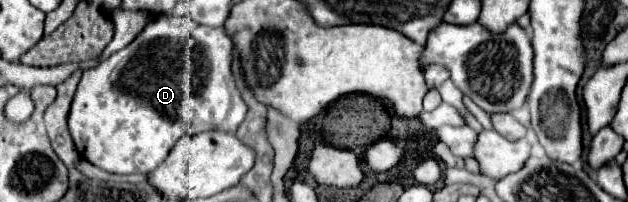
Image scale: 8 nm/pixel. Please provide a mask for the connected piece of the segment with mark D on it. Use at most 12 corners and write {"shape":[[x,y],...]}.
{"shape":[[151,18],[69,112],[105,172],[157,168],[247,104],[225,28]]}

